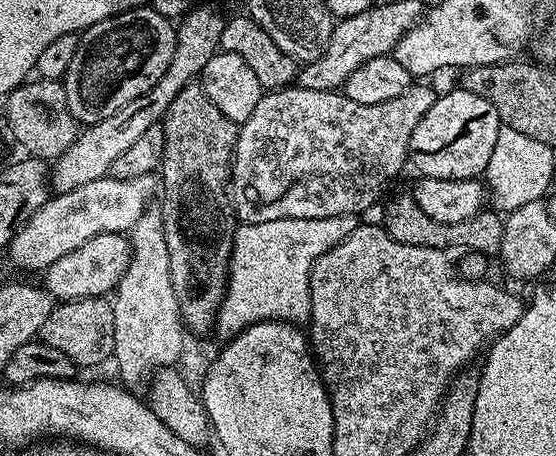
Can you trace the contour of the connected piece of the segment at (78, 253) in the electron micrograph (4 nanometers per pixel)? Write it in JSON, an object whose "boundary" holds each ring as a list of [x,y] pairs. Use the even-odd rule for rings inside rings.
{"boundary":[[[103,233],[91,237],[87,245],[79,245],[71,253],[59,257],[43,272],[43,286],[54,300],[96,299],[116,292],[123,273],[127,273],[127,265],[131,261],[132,249],[124,234]]]}

